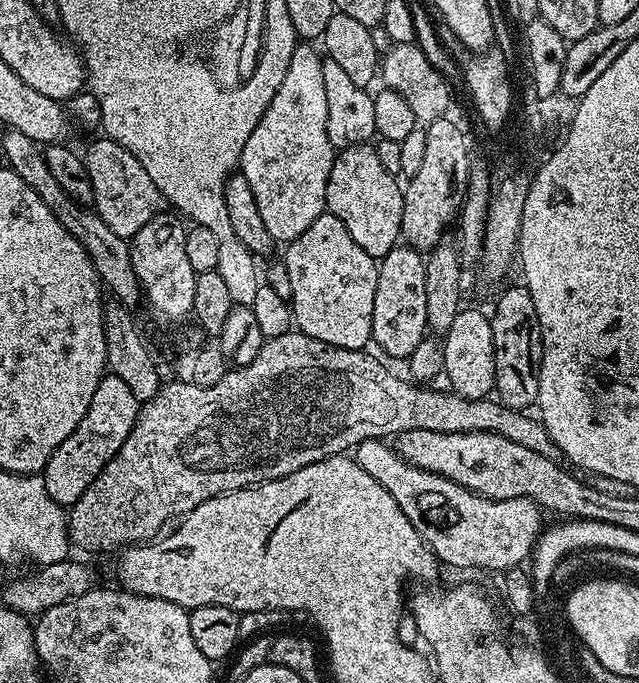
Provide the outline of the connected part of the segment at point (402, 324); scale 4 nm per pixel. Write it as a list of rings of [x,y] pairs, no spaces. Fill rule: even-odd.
[[[407,246],[392,248],[379,261],[380,277],[378,290],[374,290],[371,343],[377,344],[381,348],[379,351],[385,357],[393,356],[400,362],[407,361],[408,356],[414,354],[414,350],[418,350],[418,342],[426,339],[428,319],[426,318],[425,263],[425,257],[421,253]]]

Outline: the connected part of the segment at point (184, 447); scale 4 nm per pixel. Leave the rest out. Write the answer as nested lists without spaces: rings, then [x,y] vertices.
[[[291,330],[278,337],[265,339],[262,350],[258,350],[258,358],[254,358],[254,362],[250,362],[241,368],[232,368],[221,380],[214,382],[214,386],[203,388],[184,378],[174,381],[173,384],[161,383],[158,394],[154,394],[152,400],[145,400],[141,403],[138,418],[126,438],[126,442],[122,442],[122,450],[118,450],[118,454],[114,454],[114,458],[110,458],[110,462],[106,462],[106,466],[98,474],[98,478],[94,478],[94,482],[90,482],[90,486],[86,486],[86,494],[82,494],[82,498],[78,498],[78,502],[71,505],[68,512],[69,541],[75,547],[77,544],[78,547],[85,548],[88,552],[113,551],[112,553],[134,544],[143,544],[159,537],[165,531],[166,526],[187,516],[190,510],[202,506],[202,502],[206,502],[210,498],[221,496],[227,492],[237,492],[243,488],[255,488],[271,480],[282,478],[286,474],[294,474],[294,470],[302,470],[302,466],[310,466],[319,460],[347,453],[349,450],[355,449],[357,444],[367,440],[395,438],[400,433],[409,432],[410,430],[497,432],[499,436],[510,438],[510,442],[518,442],[518,446],[526,446],[526,450],[534,450],[534,454],[542,454],[542,458],[550,458],[554,461],[561,459],[560,448],[550,438],[544,421],[535,415],[519,408],[508,408],[496,398],[467,400],[448,390],[445,390],[445,392],[431,392],[428,389],[431,387],[413,386],[403,375],[401,375],[402,377],[395,376],[383,364],[385,361],[379,355],[376,355],[377,357],[371,356],[370,353],[371,351],[368,350],[342,350],[342,346],[330,346],[330,342],[318,342],[318,338],[310,338],[305,332]]]

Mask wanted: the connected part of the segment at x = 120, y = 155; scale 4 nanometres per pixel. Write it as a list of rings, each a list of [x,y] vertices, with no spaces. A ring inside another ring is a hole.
[[[99,139],[89,146],[88,152],[83,153],[84,165],[90,174],[90,186],[94,186],[92,204],[102,222],[106,222],[114,234],[125,238],[134,237],[138,230],[142,230],[142,226],[146,226],[146,222],[161,215],[160,204],[165,203],[164,196],[158,186],[150,182],[150,174],[142,170],[142,162],[138,162],[130,150],[118,146],[118,142],[113,140]]]

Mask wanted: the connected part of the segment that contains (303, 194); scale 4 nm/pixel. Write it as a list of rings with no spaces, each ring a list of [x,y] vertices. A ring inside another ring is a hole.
[[[297,43],[286,70],[286,78],[282,78],[282,86],[278,86],[274,98],[270,98],[270,106],[266,106],[262,122],[254,126],[254,134],[250,134],[250,142],[246,142],[240,155],[240,168],[258,202],[258,214],[262,214],[266,230],[270,230],[276,242],[298,238],[298,234],[302,234],[302,230],[306,230],[314,218],[326,211],[326,182],[330,178],[330,166],[336,152],[330,142],[330,134],[326,134],[326,85],[322,82],[324,60],[321,53],[316,53],[312,48],[315,47],[311,43]]]

